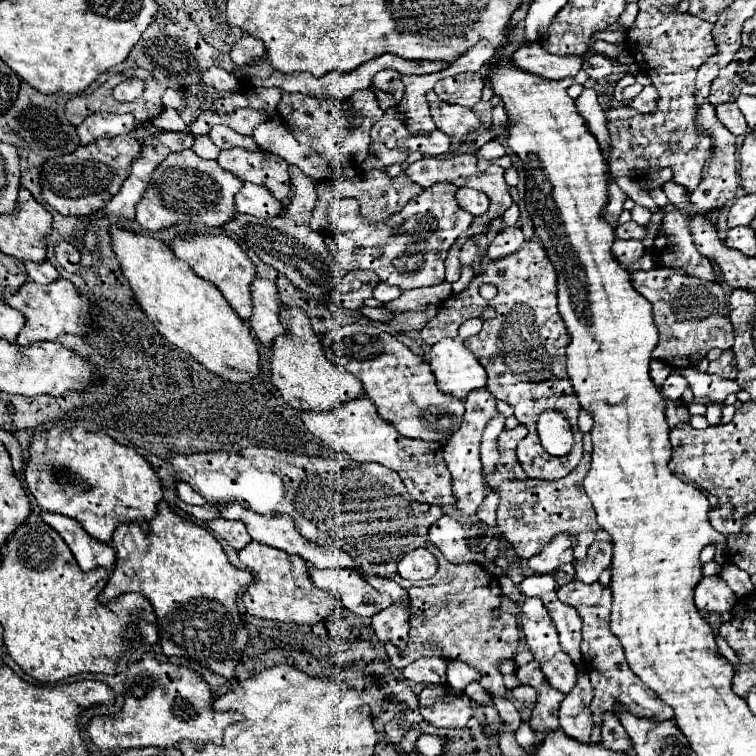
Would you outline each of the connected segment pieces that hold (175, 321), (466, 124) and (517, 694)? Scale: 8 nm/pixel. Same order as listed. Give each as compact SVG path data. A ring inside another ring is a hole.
M112 226L110 236L122 274L128 278L140 308L170 344L178 346L208 372L228 382L240 384L260 376L260 354L250 328L238 318L212 282L196 276L186 262L178 260L168 246L152 236L134 234L116 226ZM224 368L234 372L224 372Z
M438 100L438 102L430 102L430 112L436 128L456 140L468 132L482 130L482 122L472 108Z
M518 686L518 688L514 688L512 696L520 704L526 704L526 706L534 706L534 702L536 702L536 690L530 688L530 686Z

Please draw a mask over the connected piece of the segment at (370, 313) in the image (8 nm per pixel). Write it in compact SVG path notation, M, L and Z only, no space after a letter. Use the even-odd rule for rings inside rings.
M362 308L362 314L372 318L372 320L380 320L380 322L388 322L390 320L390 310L386 308Z

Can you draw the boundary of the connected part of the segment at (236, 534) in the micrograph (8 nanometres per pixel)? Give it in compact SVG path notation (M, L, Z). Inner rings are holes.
M214 518L214 520L206 522L206 528L220 534L234 550L242 550L246 544L252 542L250 534L246 532L246 526L242 526L242 522L238 522L238 520Z

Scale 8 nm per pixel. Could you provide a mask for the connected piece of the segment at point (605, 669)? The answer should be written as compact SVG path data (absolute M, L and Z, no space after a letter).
M572 580L568 584L564 584L558 590L558 598L568 604L574 606L582 618L582 658L584 658L584 666L586 672L590 676L590 682L594 686L594 700L592 700L592 716L594 716L594 730L592 730L592 742L600 742L600 720L602 720L602 712L612 710L614 702L620 702L626 706L626 710L630 710L632 714L644 716L644 718L652 718L652 720L668 720L674 718L674 710L672 706L668 706L666 702L662 702L628 666L626 658L624 658L624 650L618 642L618 638L610 632L610 604L612 604L612 594L610 594L610 586L602 586L600 582L594 584L584 584L580 580Z

